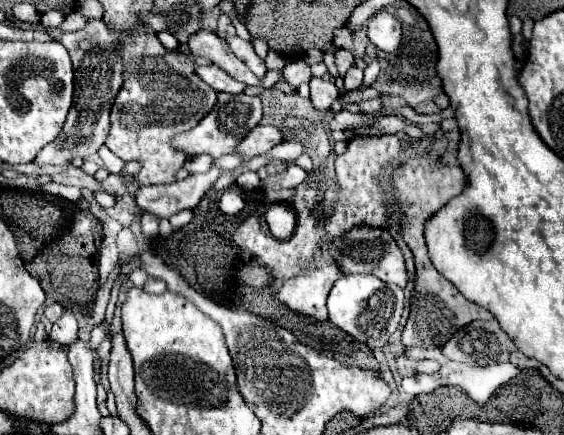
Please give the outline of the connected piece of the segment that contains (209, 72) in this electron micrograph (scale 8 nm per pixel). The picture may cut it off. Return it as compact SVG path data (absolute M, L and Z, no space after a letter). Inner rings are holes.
M211 64L211 66L199 66L197 68L197 76L201 76L201 80L205 80L217 92L239 94L239 92L243 92L247 88L243 82L237 82L227 72L223 72L223 68L219 68L215 64Z

